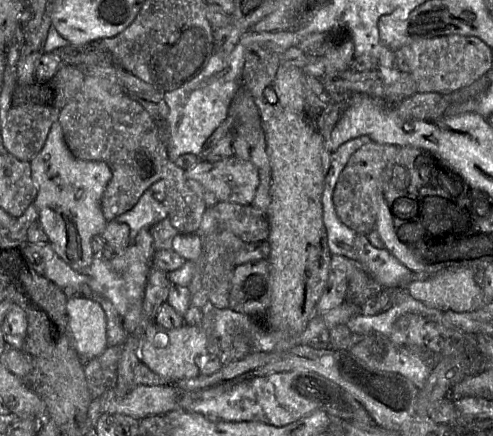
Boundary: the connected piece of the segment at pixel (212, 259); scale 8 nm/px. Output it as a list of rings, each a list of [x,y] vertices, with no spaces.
[[[219,230],[202,237],[202,255],[199,260],[188,261],[174,271],[167,272],[172,285],[188,287],[196,272],[200,273],[202,288],[191,297],[191,305],[201,308],[209,299],[214,308],[223,309],[229,306],[231,273],[234,269],[233,256],[243,246],[243,242],[228,230]]]

